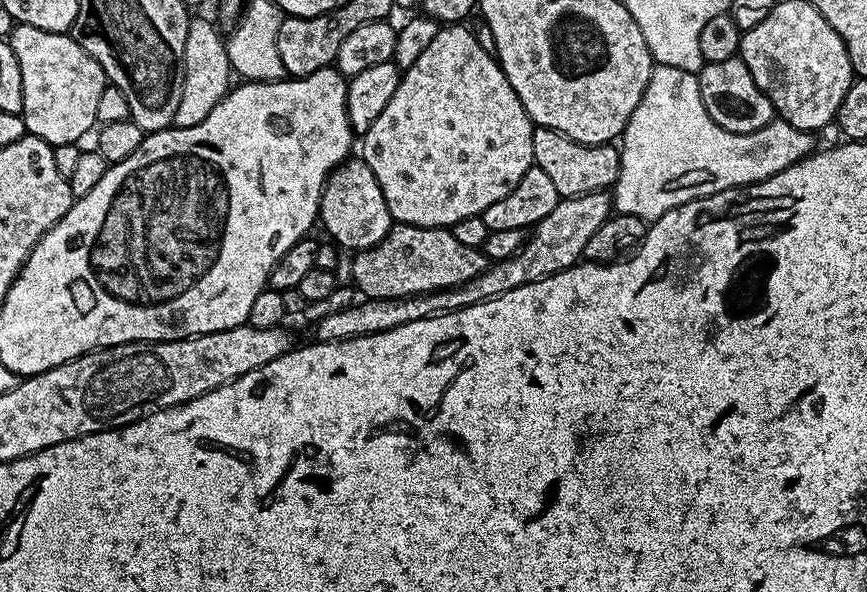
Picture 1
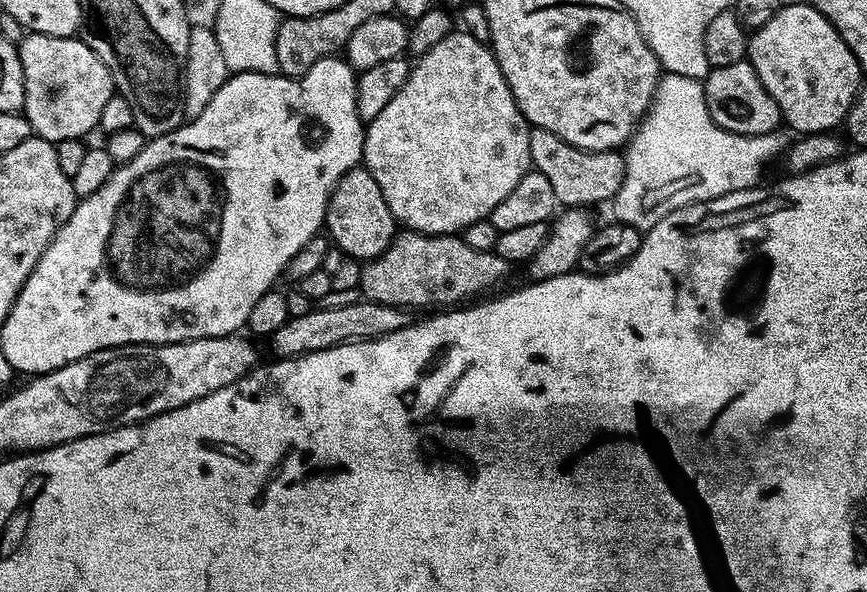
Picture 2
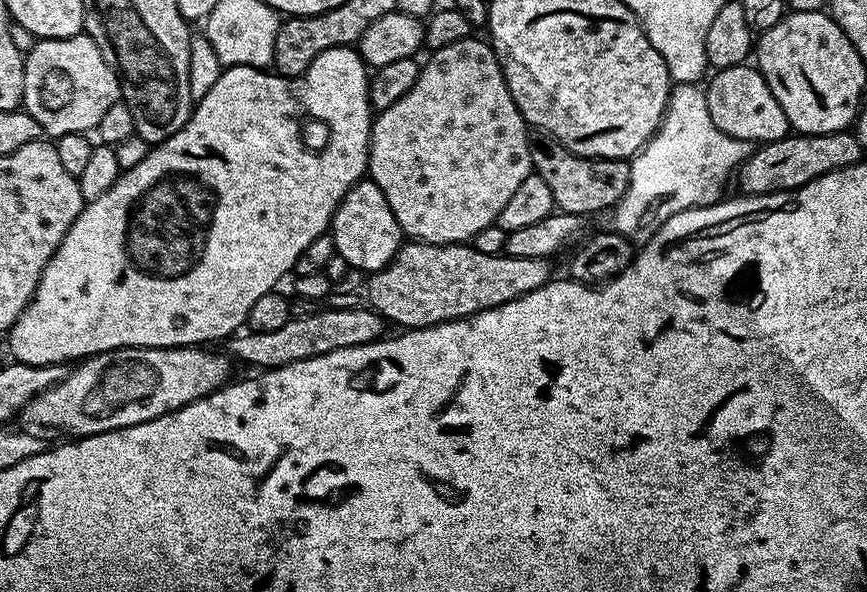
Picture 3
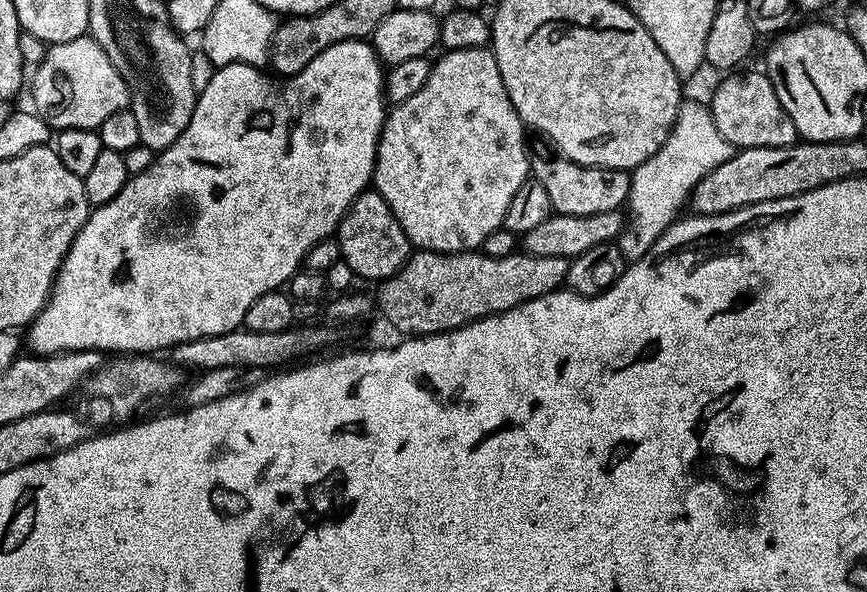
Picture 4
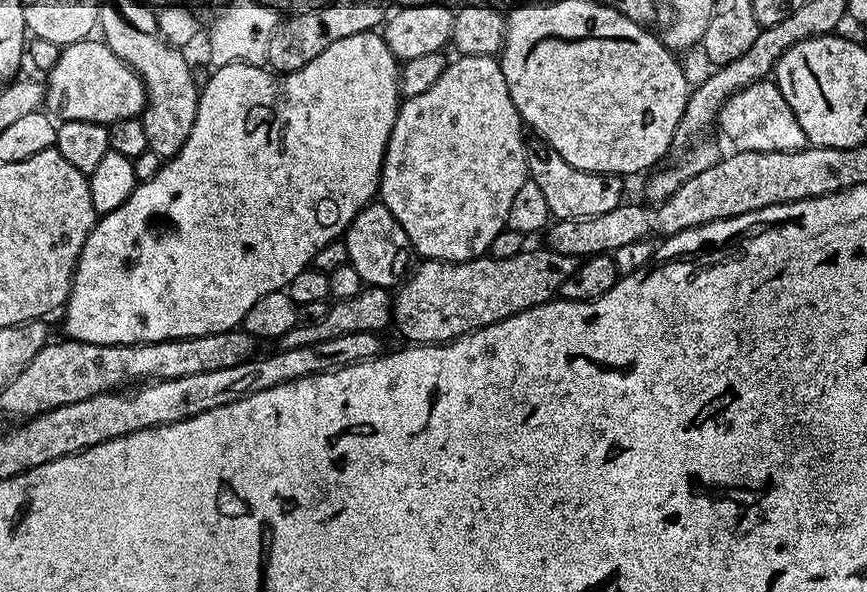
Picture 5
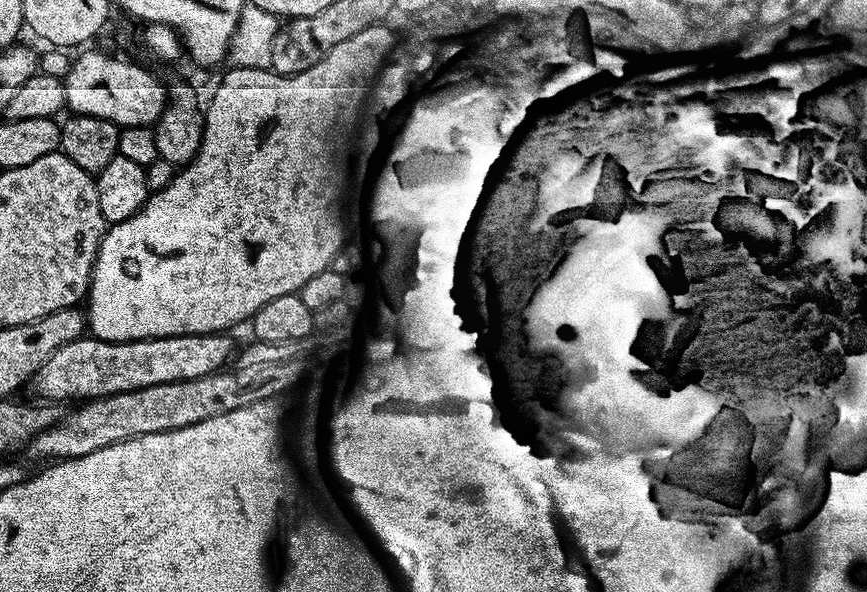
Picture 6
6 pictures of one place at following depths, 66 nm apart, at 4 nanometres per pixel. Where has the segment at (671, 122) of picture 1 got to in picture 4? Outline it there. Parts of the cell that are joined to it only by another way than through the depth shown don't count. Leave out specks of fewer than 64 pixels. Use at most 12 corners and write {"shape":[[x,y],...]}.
{"shape":[[685,103],[664,145],[631,169],[618,240],[638,261],[730,159],[705,105]]}

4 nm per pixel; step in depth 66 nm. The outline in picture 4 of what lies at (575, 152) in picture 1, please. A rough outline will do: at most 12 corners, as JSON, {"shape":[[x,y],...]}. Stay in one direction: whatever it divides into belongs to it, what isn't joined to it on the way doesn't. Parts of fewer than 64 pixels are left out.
{"shape":[[529,139],[528,171],[553,213],[606,214],[627,205],[625,169],[582,166]]}

